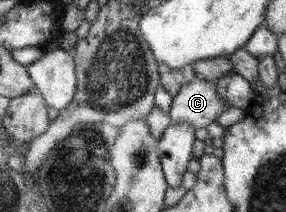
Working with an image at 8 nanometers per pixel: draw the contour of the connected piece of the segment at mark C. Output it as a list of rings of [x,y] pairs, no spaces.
[[[195,78],[180,86],[169,115],[172,122],[186,122],[196,129],[217,123],[216,119],[230,107],[218,94],[216,80]]]

